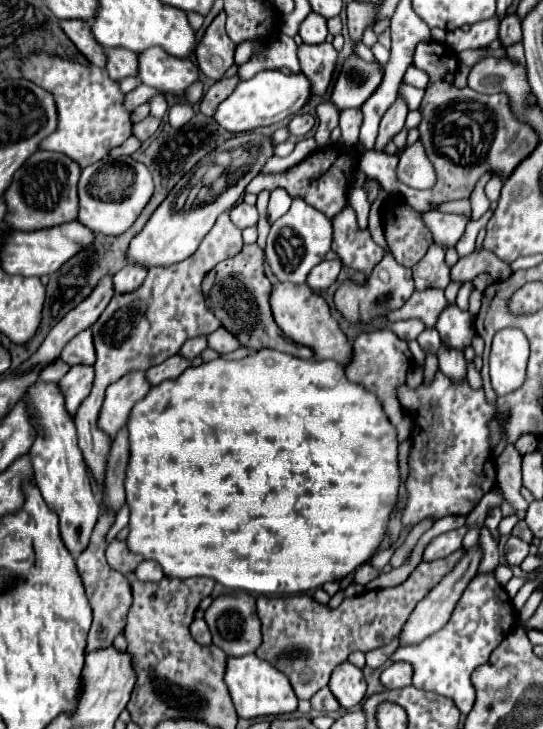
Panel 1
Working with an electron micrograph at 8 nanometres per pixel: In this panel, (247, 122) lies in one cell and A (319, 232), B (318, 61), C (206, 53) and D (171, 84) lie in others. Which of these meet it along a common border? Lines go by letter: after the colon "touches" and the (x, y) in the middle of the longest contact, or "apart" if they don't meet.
A: apart
B: touches (309, 81)
C: apart
D: apart

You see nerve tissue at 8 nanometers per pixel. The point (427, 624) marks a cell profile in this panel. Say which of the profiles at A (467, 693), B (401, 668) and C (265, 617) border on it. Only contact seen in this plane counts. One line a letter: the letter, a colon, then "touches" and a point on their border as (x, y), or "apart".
A: touches (447, 620)
B: apart
C: touches (429, 591)

